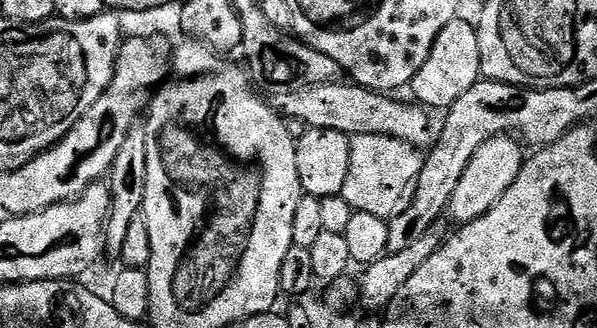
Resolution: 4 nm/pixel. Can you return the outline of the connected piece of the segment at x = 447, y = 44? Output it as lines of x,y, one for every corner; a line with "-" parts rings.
458,19
447,23
447,27
439,31
439,39
435,39
431,55
427,55
427,63
423,63
423,67
419,67
419,75
415,75
411,92
418,97
414,98
422,106
430,110
447,111
455,103
455,99
459,99
459,95
475,87
479,80
482,80
482,75
477,26
472,20
469,22

